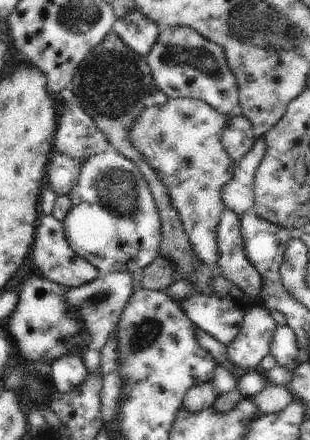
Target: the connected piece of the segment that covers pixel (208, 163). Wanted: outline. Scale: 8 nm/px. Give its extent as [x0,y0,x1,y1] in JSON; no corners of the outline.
[129,98,236,266]

